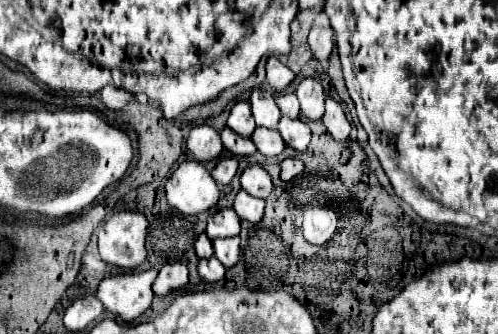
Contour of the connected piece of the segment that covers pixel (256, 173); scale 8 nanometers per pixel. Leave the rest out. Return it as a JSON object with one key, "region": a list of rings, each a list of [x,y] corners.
{"region":[[[251,165],[247,167],[243,173],[241,173],[241,187],[253,195],[253,197],[259,197],[259,199],[265,199],[271,189],[273,189],[273,183],[271,183],[271,177],[269,173],[259,167],[259,165]]]}

